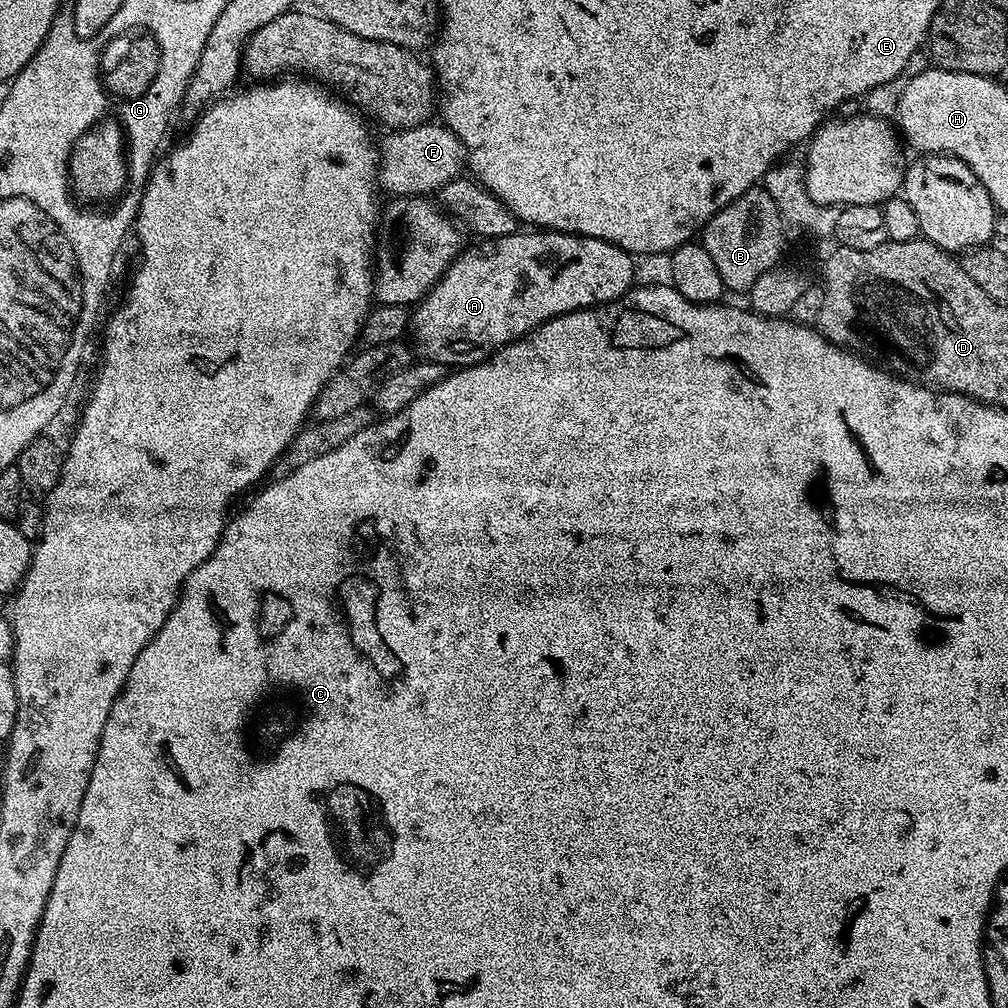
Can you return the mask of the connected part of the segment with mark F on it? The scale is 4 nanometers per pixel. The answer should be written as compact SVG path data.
M440 122L401 128L388 134L382 144L382 167L378 180L393 197L423 196L439 193L446 182L457 179L466 164L466 153L460 139Z

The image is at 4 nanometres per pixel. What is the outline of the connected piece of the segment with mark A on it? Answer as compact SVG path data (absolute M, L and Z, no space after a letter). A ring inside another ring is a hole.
M517 230L511 232L508 236L494 236L481 239L476 245L465 247L461 251L459 258L451 264L442 277L433 288L424 295L423 300L415 305L414 311L410 316L410 328L414 333L416 331L415 347L420 347L419 355L425 360L433 360L445 366L467 366L470 364L481 364L489 356L495 354L500 348L505 348L507 344L513 344L515 340L520 340L528 333L539 328L548 320L553 320L555 316L561 316L567 312L576 312L580 308L595 308L603 306L618 299L619 296L625 296L629 288L633 287L636 276L636 268L633 257L622 251L618 246L610 242L602 242L598 238L589 236L572 236L568 232L549 232L547 230Z

